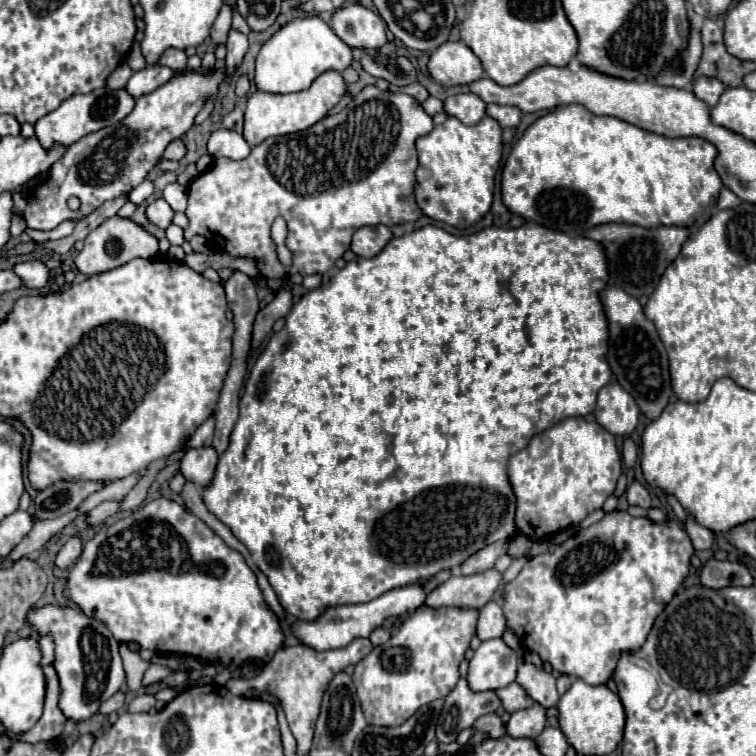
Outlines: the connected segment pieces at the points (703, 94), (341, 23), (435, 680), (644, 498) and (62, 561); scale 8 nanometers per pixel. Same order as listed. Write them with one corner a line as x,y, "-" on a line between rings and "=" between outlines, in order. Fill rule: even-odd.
700,76
700,78
694,82
692,90
694,90
694,94
696,94
700,100
704,100
710,108
714,108
714,106
718,104
722,92
724,92
724,84
722,84
720,80
716,80
716,78
=
346,4
332,14
332,30
350,48
380,48
386,44
386,24
380,14
360,4
=
416,608
392,634
392,638
376,646
354,668
354,684
368,724
400,726
420,706
444,698
458,682
458,666
476,634
478,610
474,608
=
632,482
626,490
626,496
628,496
628,504
630,506
642,506
642,508
650,508
650,494
648,490
640,484
640,482
=
72,536
72,538
60,548
60,552
58,552
58,556
56,556
56,566
62,568
62,570
70,568
70,566
76,562
76,558
80,556
80,552
82,552
82,540
80,540
80,536

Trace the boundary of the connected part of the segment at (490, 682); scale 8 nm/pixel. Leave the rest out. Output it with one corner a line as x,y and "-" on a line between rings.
484,640
474,652
468,670
468,684
472,690
498,690
516,680
518,656
502,640

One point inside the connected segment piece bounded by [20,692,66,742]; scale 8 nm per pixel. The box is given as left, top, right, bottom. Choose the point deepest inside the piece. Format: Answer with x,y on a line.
51,725

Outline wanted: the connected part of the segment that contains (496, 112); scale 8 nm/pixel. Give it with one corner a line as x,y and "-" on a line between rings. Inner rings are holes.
488,104
486,114
492,116
494,120
498,120
502,128
518,126
518,124
520,124
520,118
522,118
522,112
520,112
516,106
498,106
498,104

